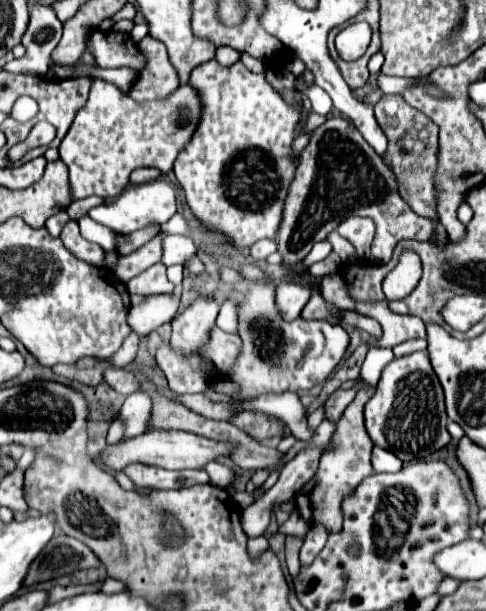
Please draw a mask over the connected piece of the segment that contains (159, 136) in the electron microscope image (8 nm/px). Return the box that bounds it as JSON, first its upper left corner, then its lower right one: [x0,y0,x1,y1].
[59,75,201,199]

